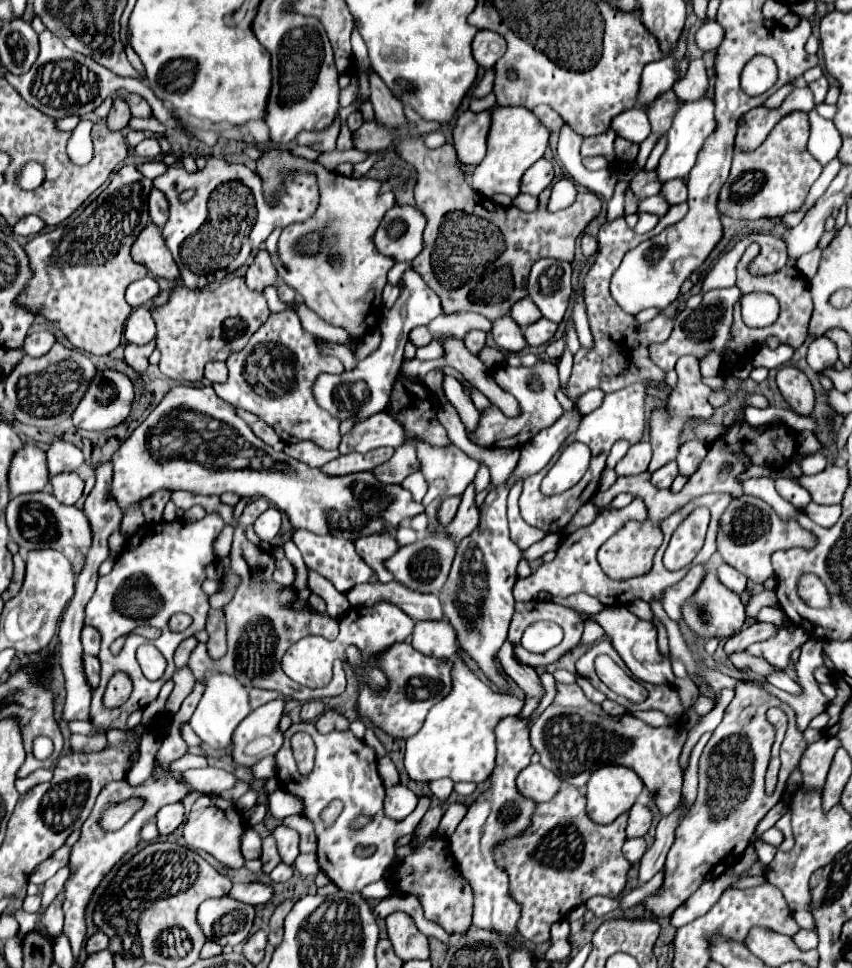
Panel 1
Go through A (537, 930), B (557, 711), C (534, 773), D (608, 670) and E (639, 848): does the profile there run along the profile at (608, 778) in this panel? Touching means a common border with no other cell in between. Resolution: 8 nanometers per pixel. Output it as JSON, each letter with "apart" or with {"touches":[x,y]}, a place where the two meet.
{"A":{"touches":[595,821]},"B":{"touches":[617,765]},"C":"apart","D":"apart","E":"apart"}

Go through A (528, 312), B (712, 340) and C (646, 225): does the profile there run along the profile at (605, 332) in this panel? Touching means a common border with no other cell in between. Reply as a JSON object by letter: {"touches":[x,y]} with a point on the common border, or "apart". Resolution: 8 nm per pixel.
{"A":"apart","B":{"touches":[659,342]},"C":{"touches":[648,231]}}

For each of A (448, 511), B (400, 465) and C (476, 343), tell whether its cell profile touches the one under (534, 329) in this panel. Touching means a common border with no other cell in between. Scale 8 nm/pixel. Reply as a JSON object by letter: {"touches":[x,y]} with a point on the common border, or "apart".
{"A":"apart","B":"apart","C":"apart"}

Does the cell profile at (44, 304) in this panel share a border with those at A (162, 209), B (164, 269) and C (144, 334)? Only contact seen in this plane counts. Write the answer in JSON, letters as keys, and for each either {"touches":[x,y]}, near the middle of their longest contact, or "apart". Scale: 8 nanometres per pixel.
{"A":{"touches":[148,205]},"B":{"touches":[131,248]},"C":{"touches":[125,323]}}

